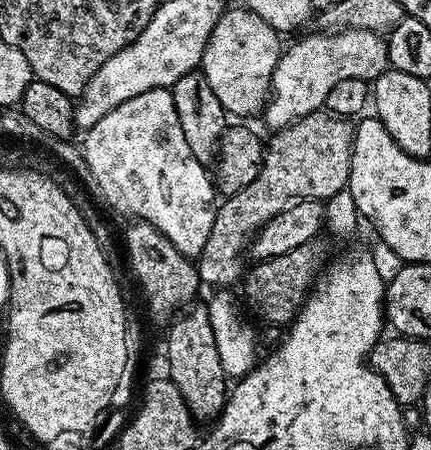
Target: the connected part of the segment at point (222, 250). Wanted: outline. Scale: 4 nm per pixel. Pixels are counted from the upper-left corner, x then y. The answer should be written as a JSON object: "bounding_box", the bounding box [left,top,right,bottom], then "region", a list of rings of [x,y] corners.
{"bounding_box":[198,110,354,286],"region":[[[327,110],[312,112],[271,135],[264,145],[264,161],[258,178],[254,178],[246,190],[238,190],[238,194],[227,197],[224,205],[221,203],[216,209],[210,238],[198,257],[200,279],[205,285],[232,286],[228,284],[236,279],[237,283],[245,275],[244,256],[256,231],[292,203],[297,200],[326,202],[347,189],[354,128],[345,117],[334,116]]]}

